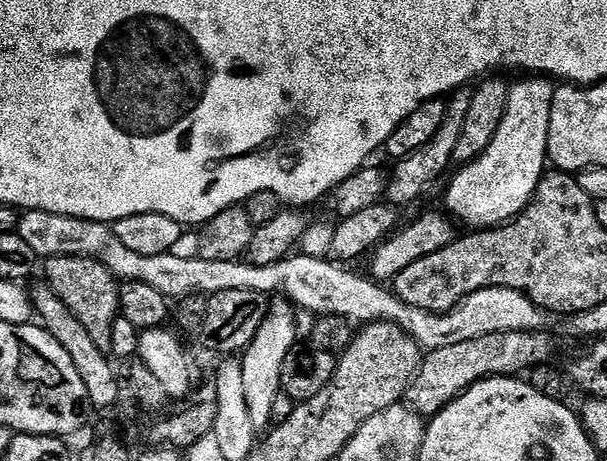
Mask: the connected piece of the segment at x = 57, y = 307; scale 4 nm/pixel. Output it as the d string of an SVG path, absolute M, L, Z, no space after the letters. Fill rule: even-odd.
M44 280L37 281L32 283L34 286L28 287L36 321L52 338L59 340L59 344L63 344L63 352L67 352L67 356L71 356L71 364L75 364L75 372L79 372L79 376L83 380L83 388L87 388L90 407L94 411L114 409L119 400L119 384L110 355L101 350L99 344L95 344L91 340L91 336L87 336L87 328L83 328L81 321L75 317L75 312L71 312L71 308L67 308L67 304L63 304L63 300L59 300L59 296L55 296L49 283Z

